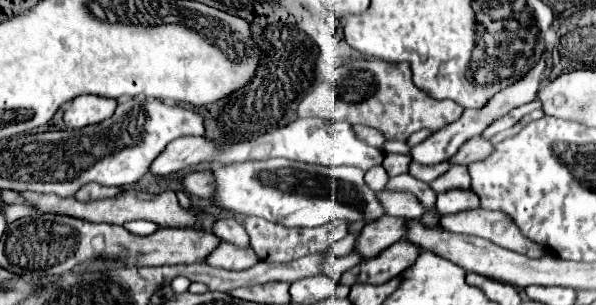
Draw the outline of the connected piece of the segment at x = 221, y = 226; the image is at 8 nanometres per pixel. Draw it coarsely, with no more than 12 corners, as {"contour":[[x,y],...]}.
{"contour":[[219,219],[213,233],[227,243],[249,245],[249,235],[235,219]]}

